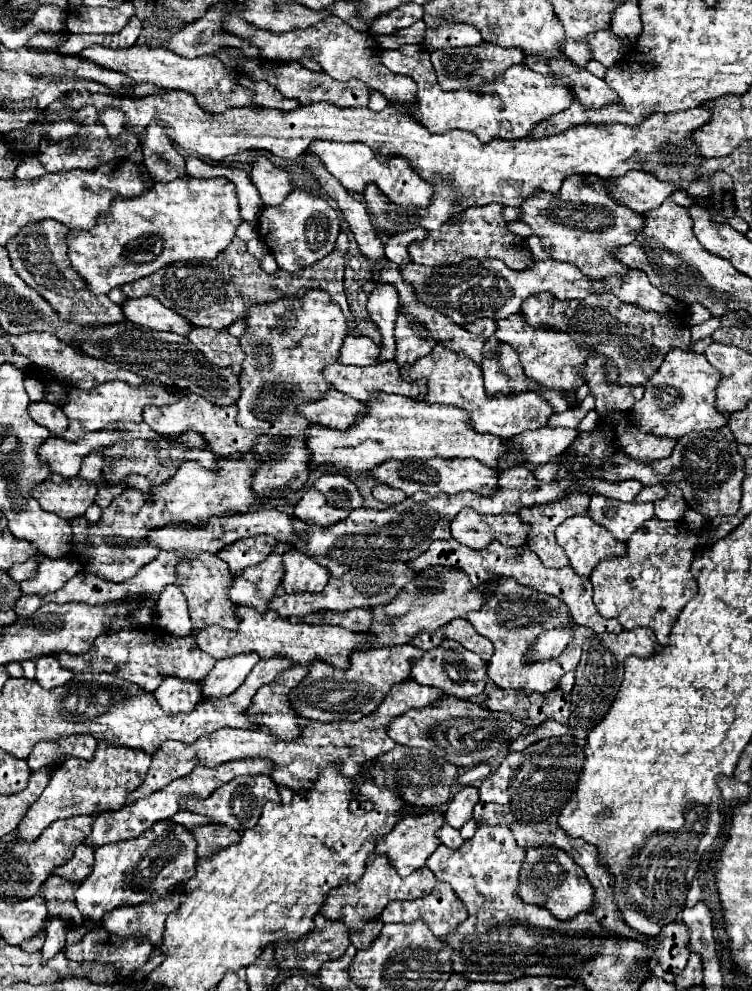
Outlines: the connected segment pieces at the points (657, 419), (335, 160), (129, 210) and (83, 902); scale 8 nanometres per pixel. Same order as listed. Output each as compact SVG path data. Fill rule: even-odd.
M682 349L670 351L656 375L648 381L644 397L628 411L630 419L640 431L670 439L680 439L690 431L706 431L728 425L728 419L722 417L714 407L718 383L720 373L702 353Z
M316 141L312 143L312 147L308 147L308 151L312 151L312 155L316 155L320 163L324 163L326 171L334 175L348 191L362 193L366 183L376 183L392 203L398 203L404 207L430 205L430 197L432 197L432 187L428 187L430 183L420 179L420 175L414 173L410 165L404 163L404 159L400 157L390 157L388 163L384 163L374 155L374 151L370 151L362 143L332 143L332 141Z
M182 177L172 183L154 183L148 195L140 195L140 199L116 199L112 203L112 211L92 227L92 231L70 229L68 233L68 259L74 271L86 279L88 289L94 295L108 293L114 287L122 287L130 281L148 277L160 267L176 261L202 261L214 259L222 253L232 237L236 235L236 227L240 225L240 207L236 199L234 185L228 179L194 179Z
M154 823L148 831L124 843L108 843L96 849L94 871L82 881L74 893L74 903L82 913L84 927L94 929L102 925L106 913L122 905L152 903L158 897L168 897L176 891L176 883L184 883L196 869L196 841L176 823Z

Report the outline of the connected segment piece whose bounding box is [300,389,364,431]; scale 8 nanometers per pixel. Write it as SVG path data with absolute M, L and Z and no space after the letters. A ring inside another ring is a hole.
M330 389L324 399L312 401L310 405L306 403L300 411L312 423L320 423L324 427L346 431L352 425L352 419L356 419L356 415L360 415L360 411L364 411L364 407L360 401L340 393L336 389Z

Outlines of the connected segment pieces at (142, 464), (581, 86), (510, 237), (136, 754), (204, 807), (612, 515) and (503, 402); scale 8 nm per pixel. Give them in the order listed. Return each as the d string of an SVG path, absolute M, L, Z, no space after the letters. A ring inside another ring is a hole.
M120 441L118 445L104 449L100 453L92 453L82 461L82 469L80 469L80 477L90 479L98 485L98 495L96 495L96 505L98 507L108 507L108 503L112 503L112 499L116 495L120 495L128 485L136 485L140 487L144 493L150 491L152 485L160 485L164 481L168 481L174 473L176 473L178 465L160 465L158 457L156 457L156 449L152 443L144 443L144 441Z
M528 55L524 59L524 65L528 65L536 73L546 75L564 75L570 79L570 87L576 93L576 99L588 107L588 109L600 109L608 103L616 103L616 91L612 91L604 79L594 77L586 69L568 63L568 61L552 61L544 63L544 59L536 59L536 55Z
M498 203L488 207L470 207L462 213L458 223L446 223L440 231L428 231L424 241L414 241L408 245L410 259L420 265L456 265L464 259L484 259L496 257L511 269L522 271L534 264L532 253L528 249L528 241L524 237L508 231L508 221L502 217L502 209Z
M98 743L96 753L92 759L66 759L56 771L52 773L52 779L48 781L44 793L38 797L38 801L26 811L24 819L20 821L20 827L16 829L18 839L22 841L34 841L50 823L56 819L76 817L76 815L94 815L94 811L100 809L114 809L122 807L128 793L132 793L140 783L144 781L144 775L148 773L148 767L152 763L152 755L128 747L114 747L106 743Z
M254 775L254 777L236 777L228 781L226 785L218 787L208 799L196 799L188 797L184 803L180 803L180 811L198 813L210 819L210 823L220 823L226 827L234 827L234 831L246 831L248 827L254 827L262 815L262 807L266 801L280 801L280 795L276 791L274 781L268 775Z
M592 495L592 505L588 515L602 527L614 533L622 543L646 521L654 517L652 503L622 503L618 499L608 499L604 495Z
M436 345L426 357L420 357L412 367L400 369L404 379L426 379L428 381L428 403L444 403L444 405L456 405L470 413L470 423L476 427L478 433L492 433L500 437L516 437L522 431L540 429L546 427L548 415L554 415L554 409L550 403L538 395L538 393L520 393L520 395L496 395L488 397L484 391L482 381L482 369L480 365L472 363L466 355L456 355L454 351L448 351L446 347Z

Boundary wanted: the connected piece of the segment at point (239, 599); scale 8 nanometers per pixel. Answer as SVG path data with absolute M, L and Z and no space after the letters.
M276 541L272 555L258 563L256 567L248 567L240 577L234 577L234 585L230 587L230 599L236 605L250 605L256 611L268 611L268 603L280 585L282 575L282 557L284 551L294 551L288 543Z

